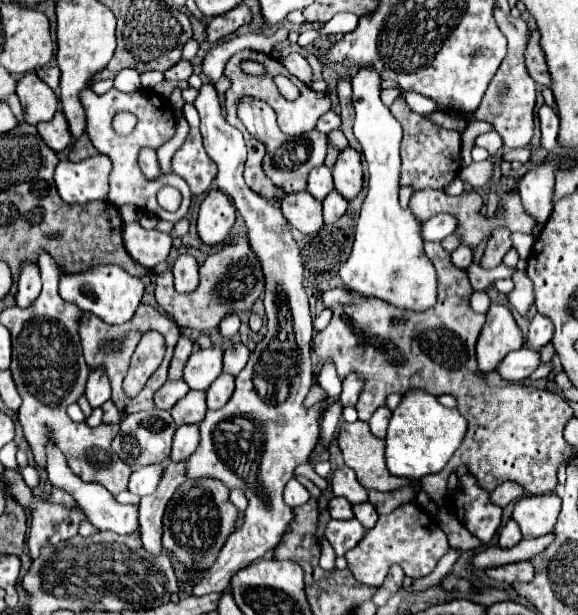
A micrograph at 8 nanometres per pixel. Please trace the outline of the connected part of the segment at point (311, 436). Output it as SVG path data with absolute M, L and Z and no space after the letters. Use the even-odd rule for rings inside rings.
M203 83L193 105L201 115L205 151L219 167L215 181L219 189L233 199L233 205L245 221L247 241L261 261L267 313L265 339L255 347L249 363L237 375L235 393L229 403L219 411L207 411L205 419L199 423L201 445L187 461L187 479L217 479L229 489L241 489L249 501L243 515L243 525L229 535L213 569L209 569L203 581L193 587L193 595L201 597L205 593L225 589L237 571L263 559L279 545L295 517L293 509L283 501L283 487L293 477L295 467L309 461L309 455L319 439L319 419L325 415L329 405L325 401L309 409L303 405L307 389L311 387L313 323L309 299L303 287L303 259L291 235L291 225L283 217L281 207L271 205L245 185L245 141L241 131L225 121L215 87L211 83ZM239 419L249 419L251 423L241 423Z

